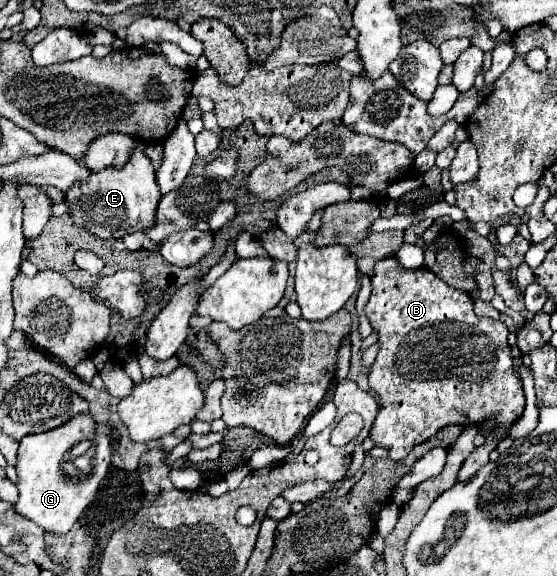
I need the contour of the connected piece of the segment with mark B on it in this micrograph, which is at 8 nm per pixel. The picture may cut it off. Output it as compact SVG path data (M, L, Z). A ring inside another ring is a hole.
M386 257L382 261L376 263L374 267L374 275L370 277L372 281L372 295L370 295L370 301L366 303L364 307L364 313L366 317L370 319L372 323L372 329L378 333L378 343L380 343L380 349L378 349L378 355L376 355L376 361L372 365L372 373L368 375L368 383L370 383L370 389L380 397L380 411L378 411L378 417L372 425L372 439L376 441L376 445L388 449L390 453L390 459L394 461L400 461L402 457L408 455L408 451L422 443L422 441L428 441L432 435L436 435L442 427L446 425L462 425L462 427L470 427L470 425L478 425L482 423L490 413L496 413L498 415L498 423L494 429L498 429L500 425L504 427L510 427L524 411L524 391L522 391L522 383L520 379L514 375L512 371L512 351L510 351L510 345L508 345L508 329L502 321L494 321L494 319L482 319L478 315L474 315L472 311L472 299L470 299L470 293L466 291L458 291L450 285L446 285L440 277L436 277L430 269L426 267L420 267L418 271L406 271L404 267L398 267L398 261L394 257Z

